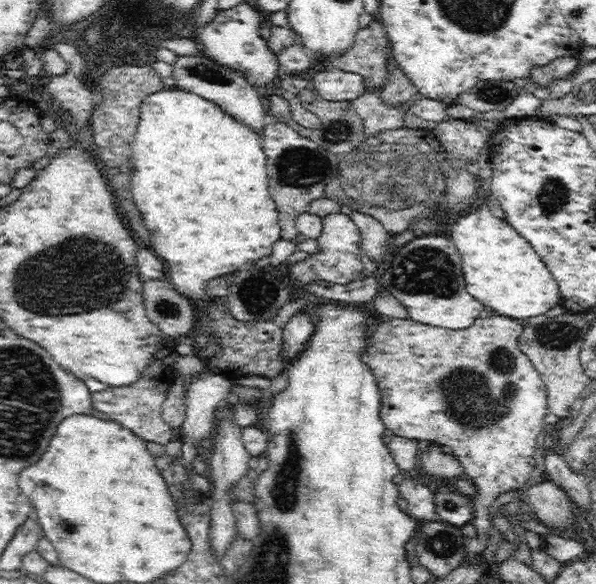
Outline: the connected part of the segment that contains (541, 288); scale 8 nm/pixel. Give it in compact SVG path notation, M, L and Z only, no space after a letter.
M477 209L477 213L457 219L452 226L451 239L457 249L463 251L465 287L469 295L483 305L515 320L547 313L553 307L560 309L560 291L547 266L519 233L515 233L505 219L501 221L493 216L491 210Z

